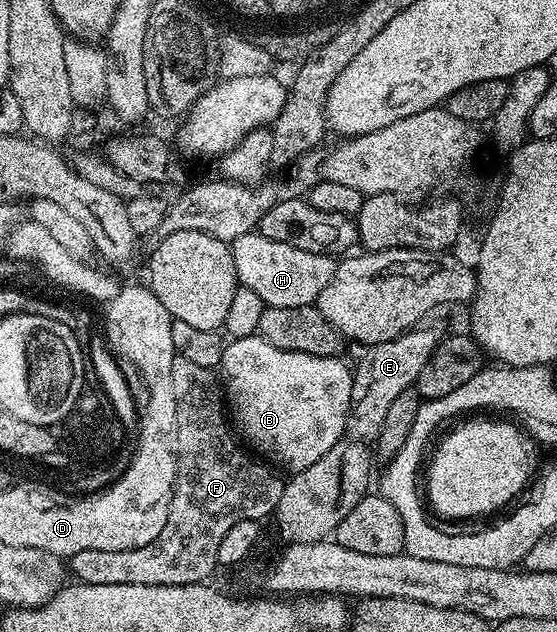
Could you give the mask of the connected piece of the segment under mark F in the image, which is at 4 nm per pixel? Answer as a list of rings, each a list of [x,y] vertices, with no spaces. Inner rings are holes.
[[[177,356],[171,368],[171,388],[175,388],[177,417],[177,479],[167,524],[163,524],[163,532],[143,548],[123,552],[75,552],[75,556],[67,560],[67,570],[72,577],[73,574],[77,577],[74,579],[80,585],[182,586],[205,582],[213,570],[218,569],[219,543],[227,528],[244,518],[268,519],[277,509],[285,488],[282,475],[252,453],[244,454],[237,447],[238,439],[227,417],[218,375],[212,369]]]

